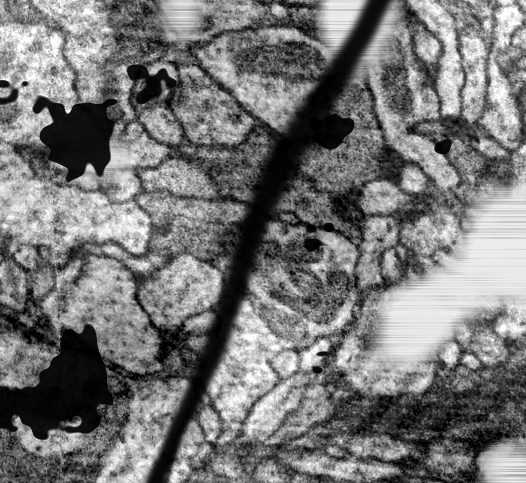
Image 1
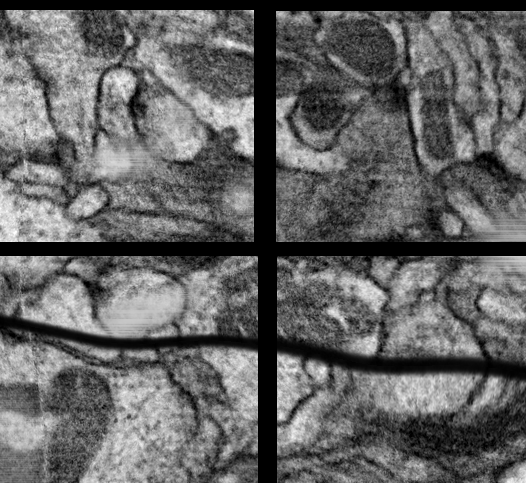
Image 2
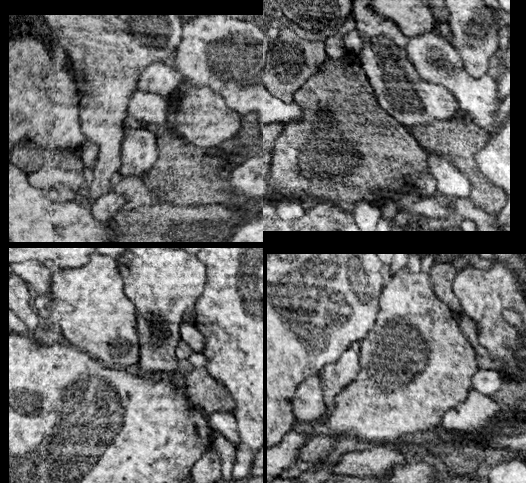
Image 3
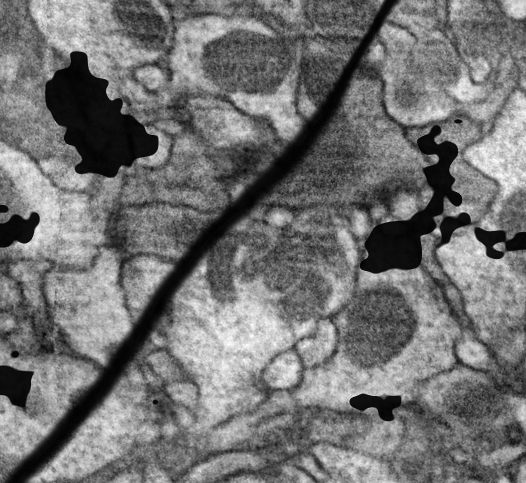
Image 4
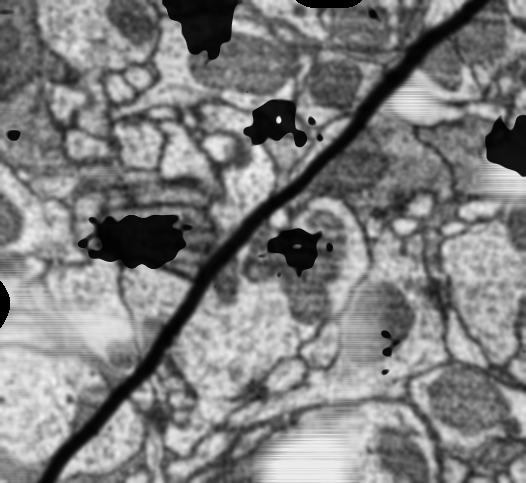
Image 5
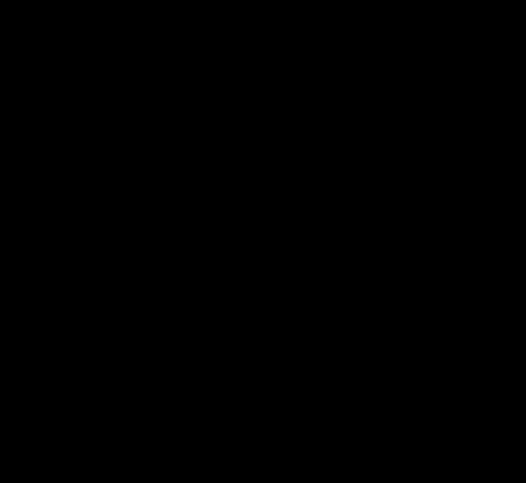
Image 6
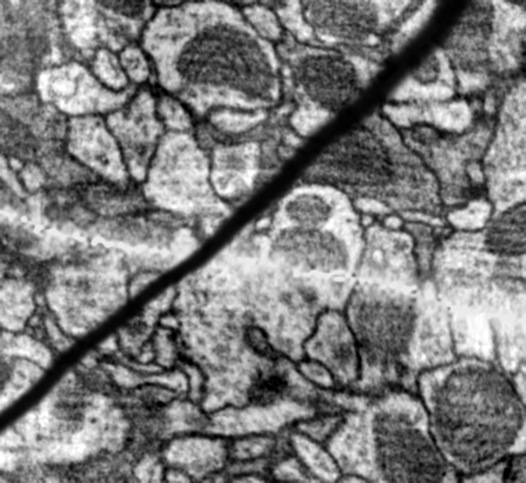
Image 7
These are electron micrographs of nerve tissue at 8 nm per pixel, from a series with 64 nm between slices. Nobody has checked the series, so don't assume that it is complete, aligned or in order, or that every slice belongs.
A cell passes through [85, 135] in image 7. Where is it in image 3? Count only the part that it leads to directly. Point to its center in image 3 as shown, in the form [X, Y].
[89, 154]

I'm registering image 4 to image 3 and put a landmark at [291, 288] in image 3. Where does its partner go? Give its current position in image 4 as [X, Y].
[267, 271]

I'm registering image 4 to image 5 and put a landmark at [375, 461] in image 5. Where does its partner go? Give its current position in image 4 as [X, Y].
[380, 468]

